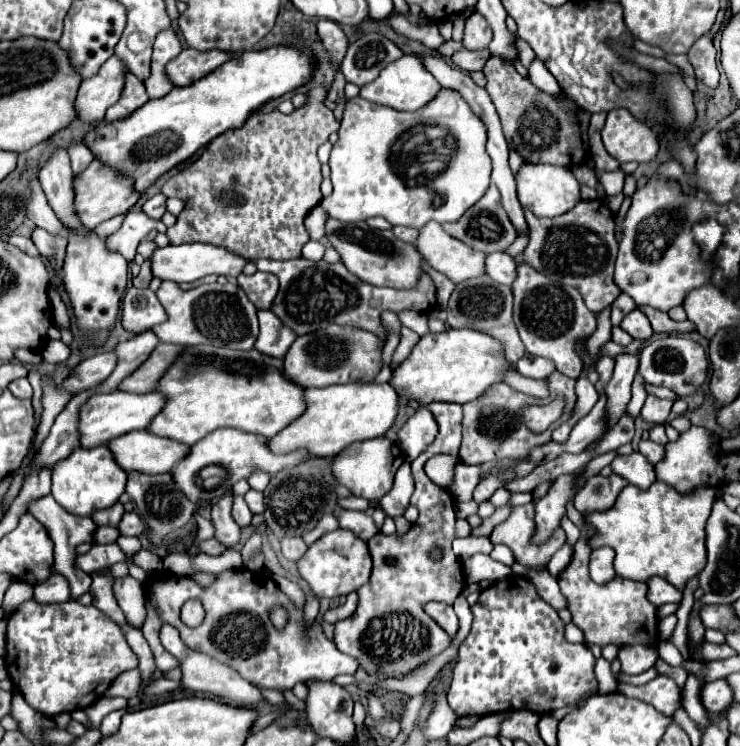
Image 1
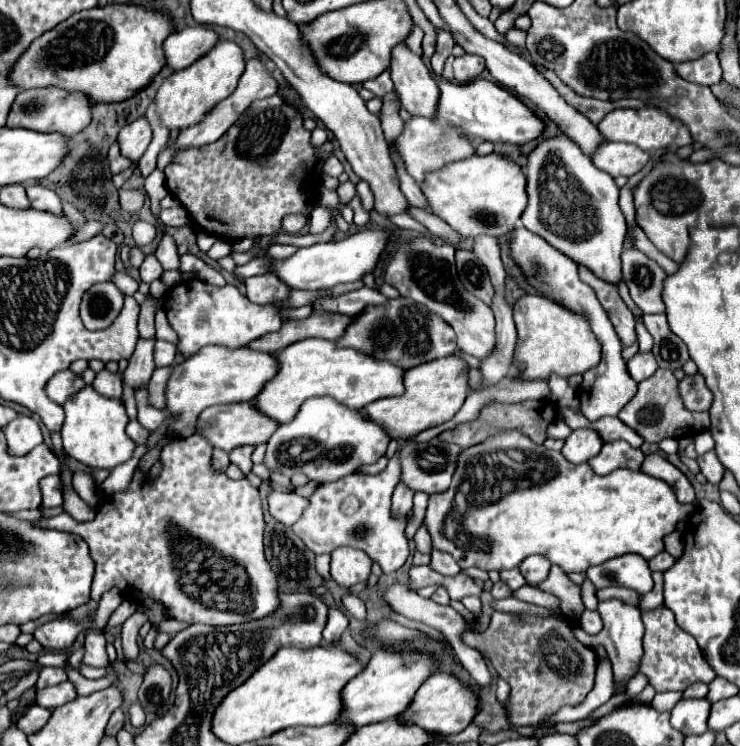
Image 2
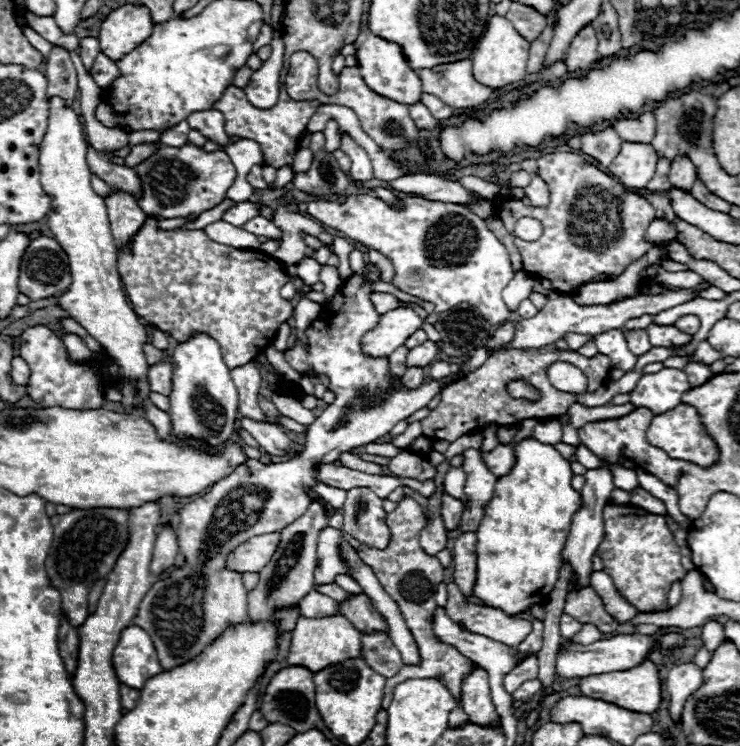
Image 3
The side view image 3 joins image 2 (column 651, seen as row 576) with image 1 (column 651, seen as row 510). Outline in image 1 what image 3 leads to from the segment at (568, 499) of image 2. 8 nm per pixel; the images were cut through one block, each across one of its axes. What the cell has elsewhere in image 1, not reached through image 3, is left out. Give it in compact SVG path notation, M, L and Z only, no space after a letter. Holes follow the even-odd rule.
M656 480L648 490L640 490L632 484L628 484L616 504L604 512L590 512L584 514L584 522L588 526L592 526L596 532L586 540L588 546L592 550L600 548L600 546L608 546L616 552L616 574L620 574L622 578L630 578L630 580L648 580L652 576L662 576L666 578L670 584L674 584L678 590L684 590L686 582L694 576L698 576L704 568L706 562L706 546L704 546L704 526L708 520L708 514L712 510L714 504L714 496L716 496L718 488L710 488L710 486L702 486L700 490L696 490L696 494L678 494L676 490L672 490L672 486Z

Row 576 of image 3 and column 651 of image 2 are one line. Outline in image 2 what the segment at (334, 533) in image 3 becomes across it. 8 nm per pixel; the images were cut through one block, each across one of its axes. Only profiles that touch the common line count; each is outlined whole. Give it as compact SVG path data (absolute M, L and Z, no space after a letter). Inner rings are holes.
M646 314L644 316L644 326L648 328L648 332L654 338L654 358L658 360L660 368L668 368L672 372L682 370L682 366L690 360L688 348L684 346L684 342L672 334L668 322L666 322L666 314Z

